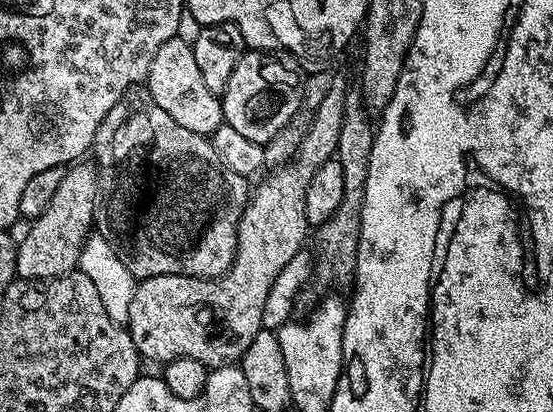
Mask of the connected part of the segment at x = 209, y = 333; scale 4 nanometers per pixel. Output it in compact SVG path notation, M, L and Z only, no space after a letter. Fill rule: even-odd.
M342 77L334 78L331 89L324 93L323 99L313 108L310 116L310 124L308 125L308 133L300 143L297 153L283 164L282 167L273 168L273 170L269 172L270 176L268 176L259 187L255 186L253 190L251 190L250 202L246 204L246 208L243 209L242 216L238 222L238 251L234 255L234 264L228 268L226 274L218 279L197 279L191 275L161 275L160 277L143 279L135 286L132 305L128 309L125 326L128 328L139 356L141 356L143 360L155 359L158 365L165 365L180 357L192 357L192 361L200 361L206 364L207 368L210 369L234 365L241 360L242 354L248 349L248 344L252 342L252 337L256 337L256 333L263 330L262 318L264 317L264 301L268 301L268 289L272 289L272 281L276 281L276 276L280 274L280 269L284 269L284 265L288 265L288 261L292 261L292 257L296 257L296 253L303 250L305 243L302 242L304 242L305 239L307 242L308 224L304 217L304 197L308 193L308 184L312 181L312 173L316 173L316 169L320 169L320 165L324 165L324 161L335 158L338 154L340 128L344 125L344 105L346 104L347 90L348 84L342 80Z

